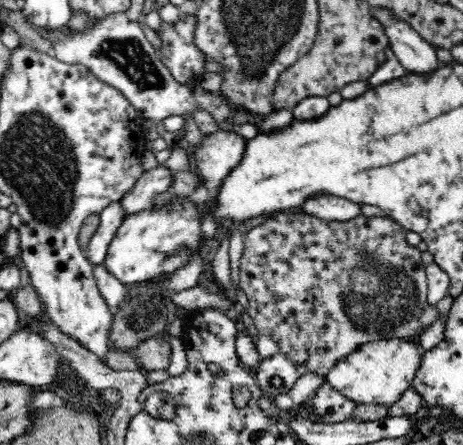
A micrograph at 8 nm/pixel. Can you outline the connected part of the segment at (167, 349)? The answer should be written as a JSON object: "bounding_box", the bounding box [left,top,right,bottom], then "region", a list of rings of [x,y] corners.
{"bounding_box":[133,336,172,372],"region":[[[167,336],[152,337],[140,342],[136,346],[136,353],[133,355],[140,368],[145,372],[151,370],[166,371],[170,366],[172,348]]]}

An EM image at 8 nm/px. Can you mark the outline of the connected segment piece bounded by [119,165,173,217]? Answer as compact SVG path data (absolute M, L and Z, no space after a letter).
M160 165L150 170L145 170L143 175L125 192L119 201L123 214L138 214L143 210L154 207L154 198L162 192L170 190L173 175L172 170Z

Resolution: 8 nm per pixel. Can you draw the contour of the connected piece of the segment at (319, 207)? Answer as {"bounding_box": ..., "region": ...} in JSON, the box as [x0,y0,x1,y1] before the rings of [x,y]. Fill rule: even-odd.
{"bounding_box":[301,194,362,220],"region":[[[324,194],[308,198],[301,208],[304,212],[324,220],[352,220],[362,215],[360,205],[348,199]]]}

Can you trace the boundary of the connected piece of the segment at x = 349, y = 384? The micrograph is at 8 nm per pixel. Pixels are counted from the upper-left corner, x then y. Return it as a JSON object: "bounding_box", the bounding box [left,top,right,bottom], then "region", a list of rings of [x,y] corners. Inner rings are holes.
{"bounding_box":[325,338,423,406],"region":[[[393,338],[360,344],[361,348],[348,354],[330,368],[325,375],[327,382],[342,396],[359,404],[392,406],[411,388],[423,355],[415,338]]]}

